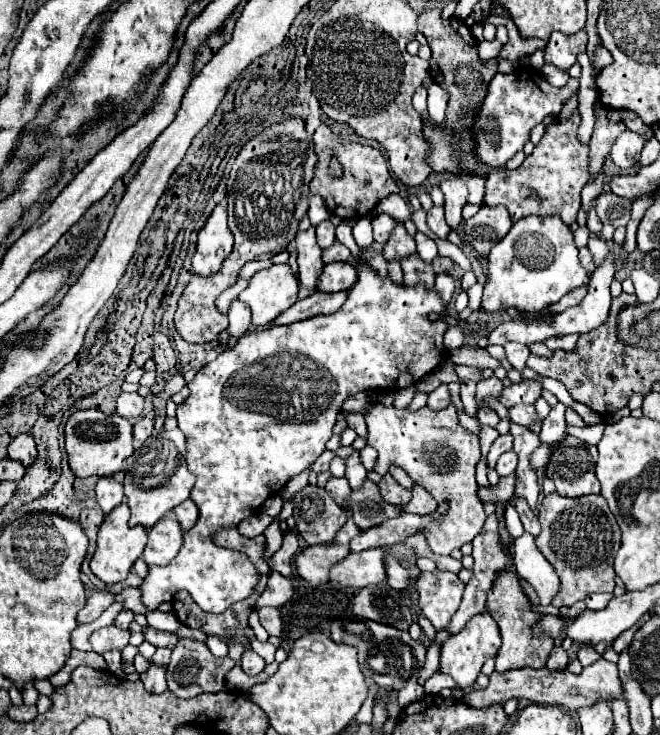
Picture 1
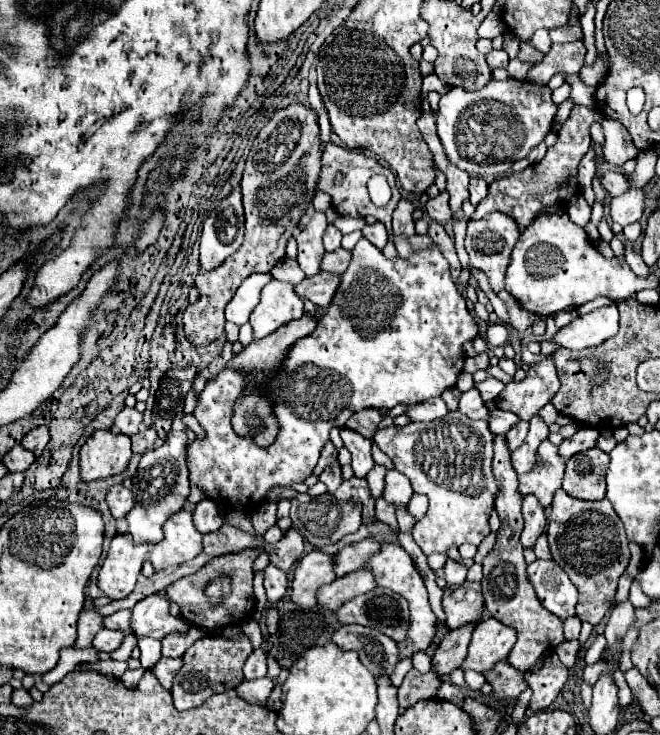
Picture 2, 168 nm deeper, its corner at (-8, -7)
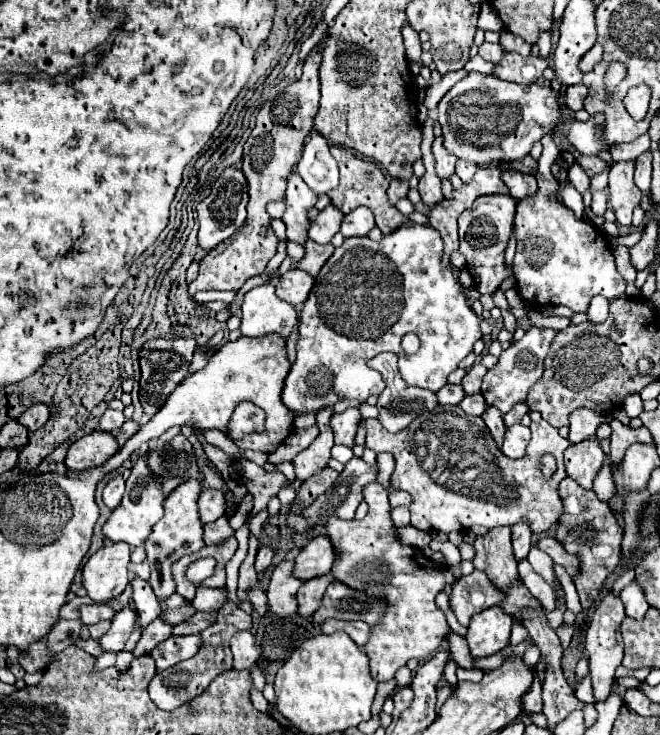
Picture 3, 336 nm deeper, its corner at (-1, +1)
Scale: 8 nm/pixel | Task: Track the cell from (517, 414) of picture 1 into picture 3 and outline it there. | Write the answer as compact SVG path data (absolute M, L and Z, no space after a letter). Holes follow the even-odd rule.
M482 394L464 396L464 400L460 402L460 408L462 408L466 414L472 414L472 416L482 416L482 412L486 410L486 400L482 398Z

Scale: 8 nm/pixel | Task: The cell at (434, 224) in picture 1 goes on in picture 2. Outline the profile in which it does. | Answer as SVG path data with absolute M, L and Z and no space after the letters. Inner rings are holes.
M443 192L443 194L439 194L437 198L431 198L427 204L425 204L425 208L427 208L427 216L431 218L431 220L435 220L435 222L449 222L451 218L453 218L453 214L451 214L451 210L449 210L449 194L447 192Z

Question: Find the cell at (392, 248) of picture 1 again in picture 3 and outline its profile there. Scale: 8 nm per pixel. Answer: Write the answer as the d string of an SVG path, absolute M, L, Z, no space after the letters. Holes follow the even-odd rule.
M392 178L390 186L388 186L388 198L392 204L396 204L396 200L404 198L408 192L408 180L400 180L400 178Z

